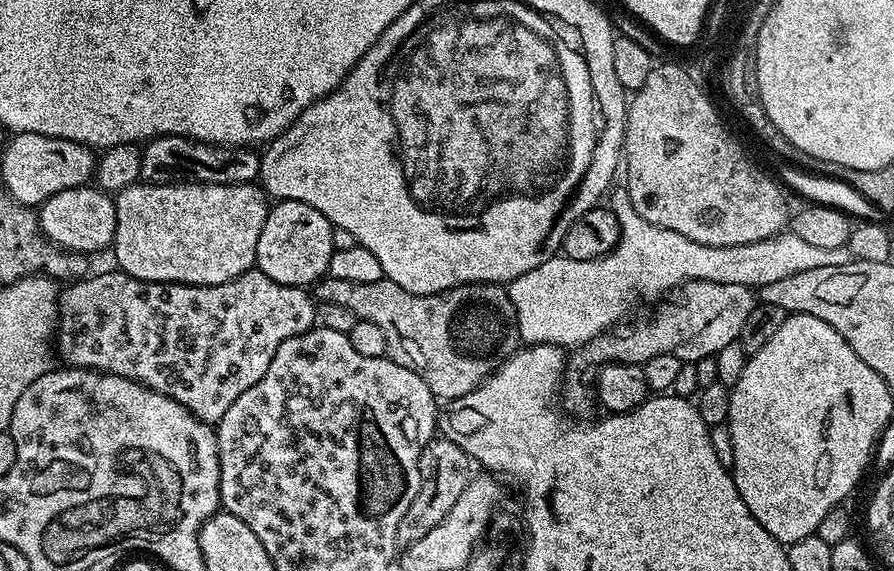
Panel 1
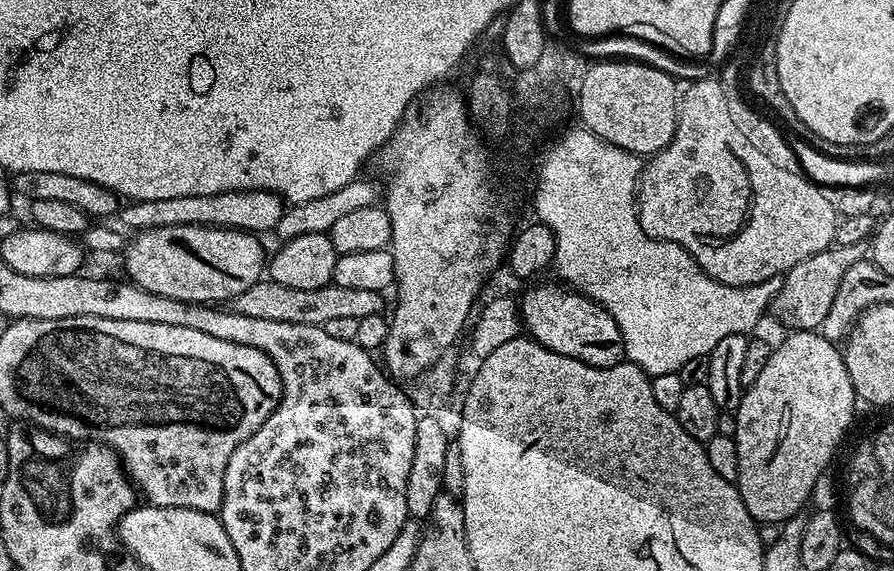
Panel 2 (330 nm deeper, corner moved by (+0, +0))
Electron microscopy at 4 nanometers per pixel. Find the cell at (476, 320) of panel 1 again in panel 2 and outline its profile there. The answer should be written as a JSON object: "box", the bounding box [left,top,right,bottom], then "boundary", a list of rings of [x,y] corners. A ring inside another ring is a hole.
{"box":[232,278,381,325],"boundary":[[[262,278],[244,290],[232,301],[233,311],[249,315],[252,318],[267,318],[280,322],[298,322],[300,325],[331,322],[333,318],[366,318],[370,314],[380,312],[381,293],[374,290],[353,290],[346,286],[330,283],[318,290],[291,289],[271,278]]]}

